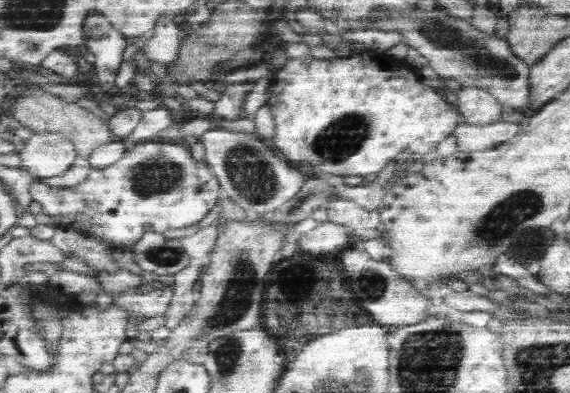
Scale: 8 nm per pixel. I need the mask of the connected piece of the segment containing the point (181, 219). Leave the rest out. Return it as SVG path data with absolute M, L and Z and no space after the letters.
M151 141L126 150L123 157L106 168L91 168L87 177L68 188L51 188L43 182L31 185L30 194L43 215L47 215L57 227L76 229L87 237L94 237L114 248L126 248L137 243L147 230L167 233L171 229L183 229L201 221L216 205L222 194L218 181L207 163L193 161L190 151L181 144Z

